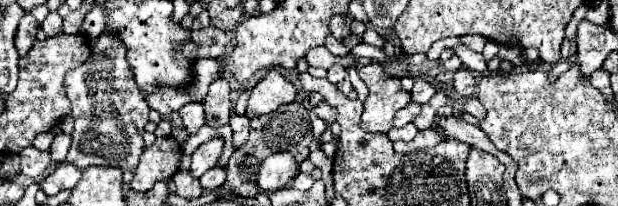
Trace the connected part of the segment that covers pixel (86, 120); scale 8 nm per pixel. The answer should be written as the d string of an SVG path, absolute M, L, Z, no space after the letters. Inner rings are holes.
M105 30L93 44L89 60L65 76L67 96L74 120L72 146L67 160L85 166L115 166L135 172L143 154L143 126L149 122L149 104L133 80L127 48L117 32Z

